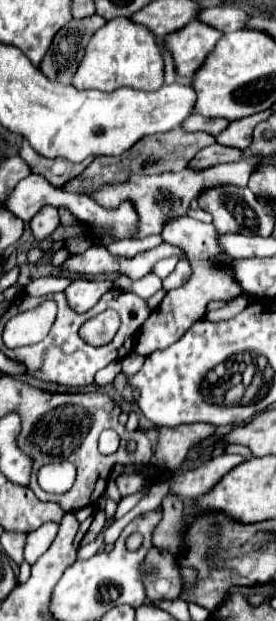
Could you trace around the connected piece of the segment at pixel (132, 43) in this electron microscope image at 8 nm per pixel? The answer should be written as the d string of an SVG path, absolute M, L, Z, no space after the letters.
M112 18L102 26L94 38L88 42L84 58L78 66L72 86L78 90L102 90L112 92L122 86L132 86L138 90L158 90L164 84L164 62L160 56L160 46L144 26L138 26L130 18Z

